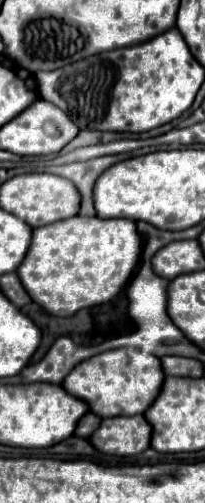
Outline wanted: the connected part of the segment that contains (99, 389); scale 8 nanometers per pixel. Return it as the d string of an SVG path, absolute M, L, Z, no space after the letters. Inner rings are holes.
M113 349L99 353L91 359L85 359L81 365L77 365L63 381L63 387L87 401L91 405L91 411L99 417L115 417L115 415L137 415L145 413L151 403L157 399L161 385L163 385L165 373L161 369L161 361L153 355L137 357L129 349Z

